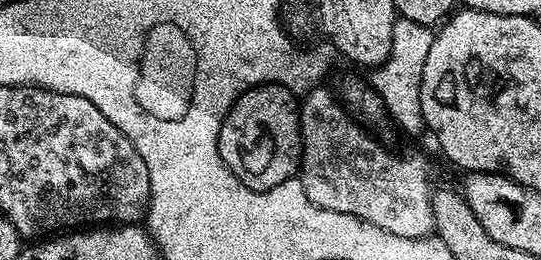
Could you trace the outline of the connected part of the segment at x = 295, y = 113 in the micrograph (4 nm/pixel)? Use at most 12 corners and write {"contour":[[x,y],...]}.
{"contour":[[258,85],[221,123],[219,150],[264,193],[300,172],[296,94]]}

